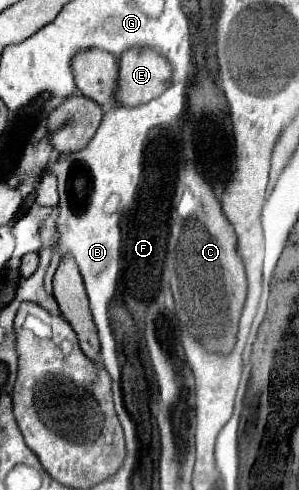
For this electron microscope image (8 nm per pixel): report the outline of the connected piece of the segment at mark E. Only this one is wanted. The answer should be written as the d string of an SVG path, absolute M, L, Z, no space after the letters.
M135 47L119 59L119 79L115 91L117 105L143 105L159 97L171 79L169 63L153 49Z

